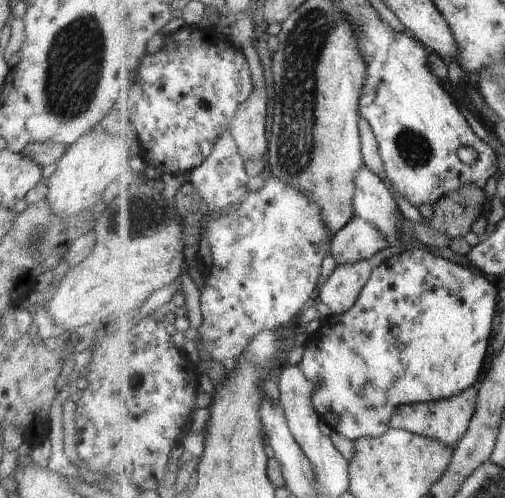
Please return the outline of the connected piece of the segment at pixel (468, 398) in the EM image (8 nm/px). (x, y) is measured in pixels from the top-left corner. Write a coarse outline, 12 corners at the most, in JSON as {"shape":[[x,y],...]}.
{"shape":[[479,386],[449,400],[401,407],[392,427],[458,447]]}

